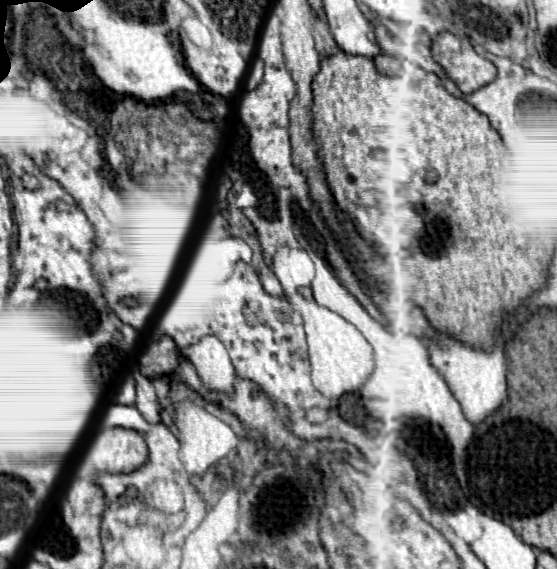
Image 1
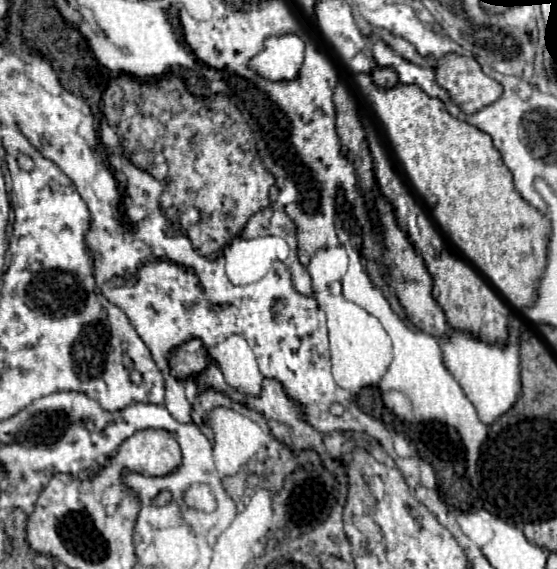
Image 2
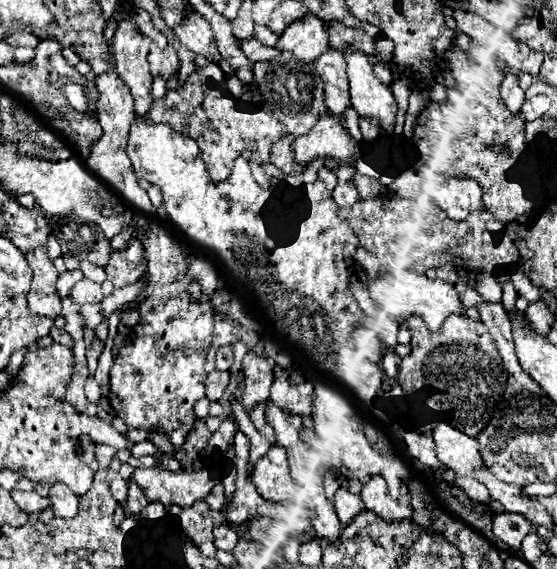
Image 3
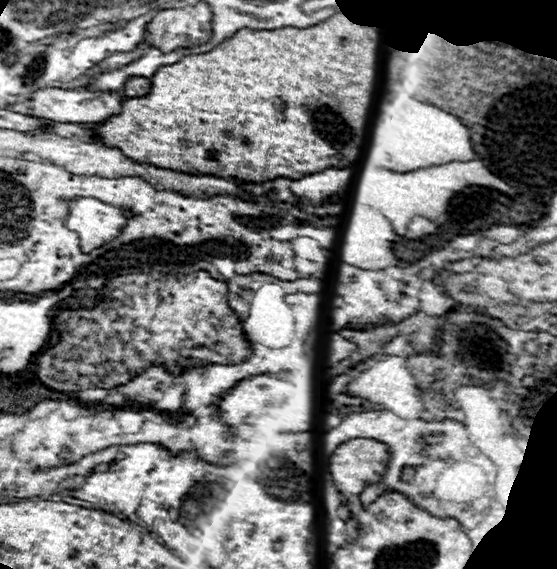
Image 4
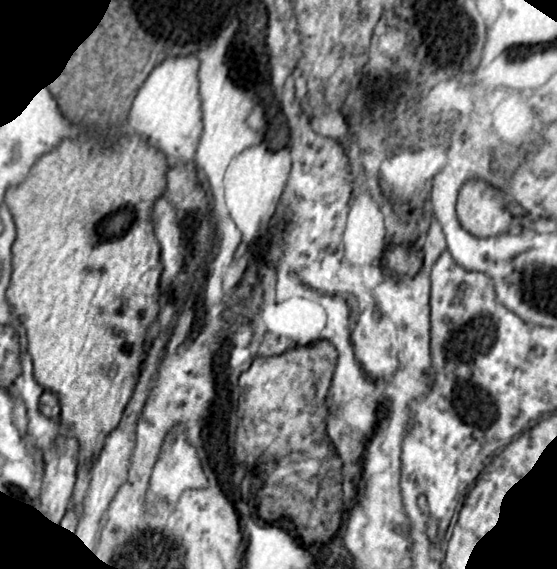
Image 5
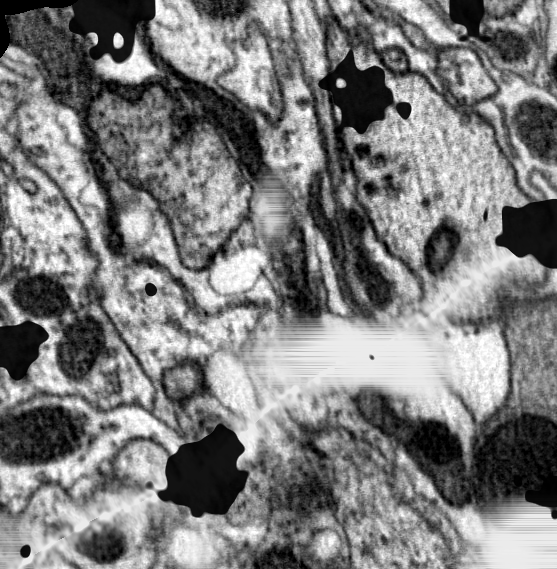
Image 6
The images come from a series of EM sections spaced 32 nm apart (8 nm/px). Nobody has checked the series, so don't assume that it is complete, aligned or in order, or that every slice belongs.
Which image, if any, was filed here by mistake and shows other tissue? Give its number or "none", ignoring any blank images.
3

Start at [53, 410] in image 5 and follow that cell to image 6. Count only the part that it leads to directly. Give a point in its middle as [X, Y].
[394, 58]

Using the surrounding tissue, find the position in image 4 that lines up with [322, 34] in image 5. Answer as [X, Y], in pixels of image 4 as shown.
[523, 280]

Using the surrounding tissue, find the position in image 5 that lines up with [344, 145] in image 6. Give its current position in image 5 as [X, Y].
[138, 363]

